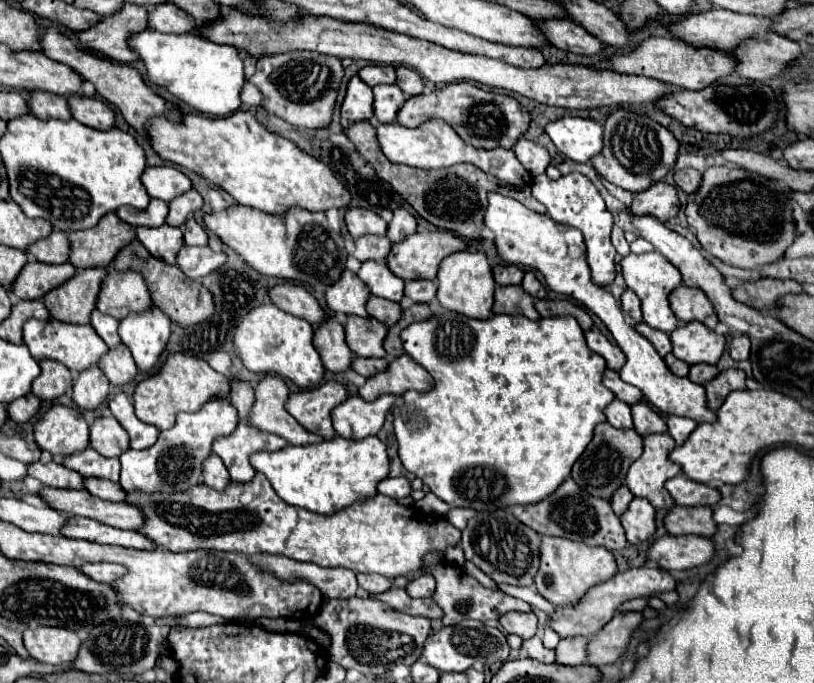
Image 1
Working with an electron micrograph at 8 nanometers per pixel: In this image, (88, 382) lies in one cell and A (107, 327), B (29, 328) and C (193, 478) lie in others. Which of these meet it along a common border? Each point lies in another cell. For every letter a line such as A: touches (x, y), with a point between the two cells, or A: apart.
A: apart
B: touches (86, 369)
C: apart

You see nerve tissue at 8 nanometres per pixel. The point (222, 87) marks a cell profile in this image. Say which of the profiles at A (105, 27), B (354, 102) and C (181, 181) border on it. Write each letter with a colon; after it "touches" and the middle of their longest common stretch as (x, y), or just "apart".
A: touches (128, 43)
B: apart
C: apart

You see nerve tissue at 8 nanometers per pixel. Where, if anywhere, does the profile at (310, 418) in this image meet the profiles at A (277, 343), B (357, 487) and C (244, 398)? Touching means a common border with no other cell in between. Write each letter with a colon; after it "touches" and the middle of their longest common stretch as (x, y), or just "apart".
A: touches (312, 388)
B: touches (329, 439)
C: apart

